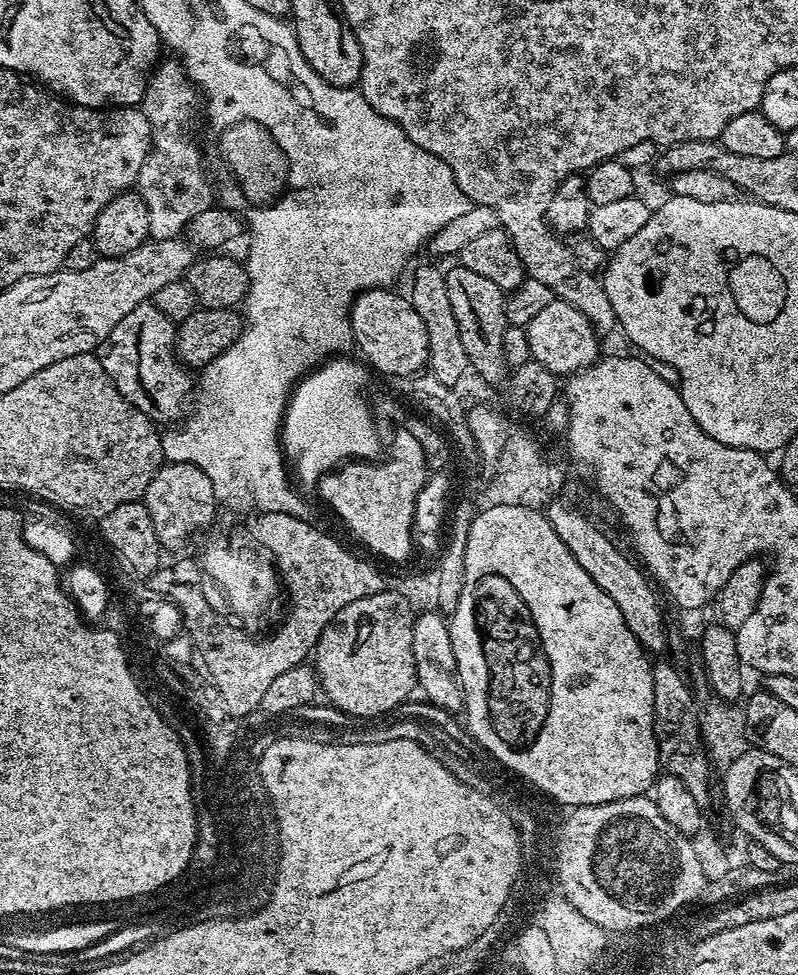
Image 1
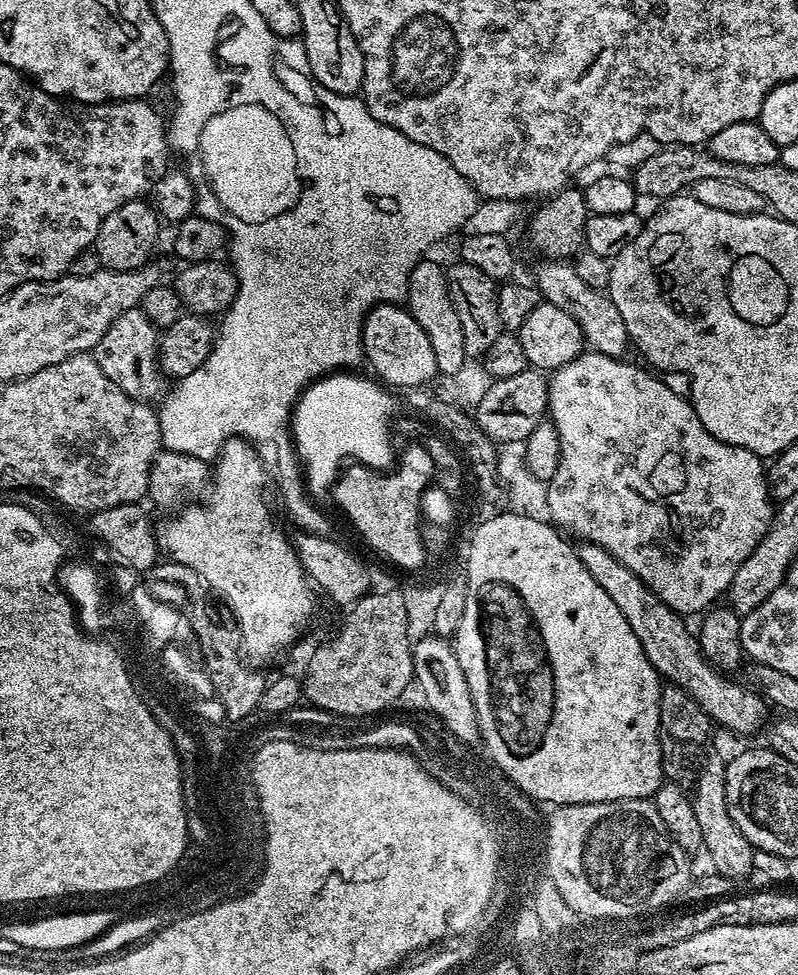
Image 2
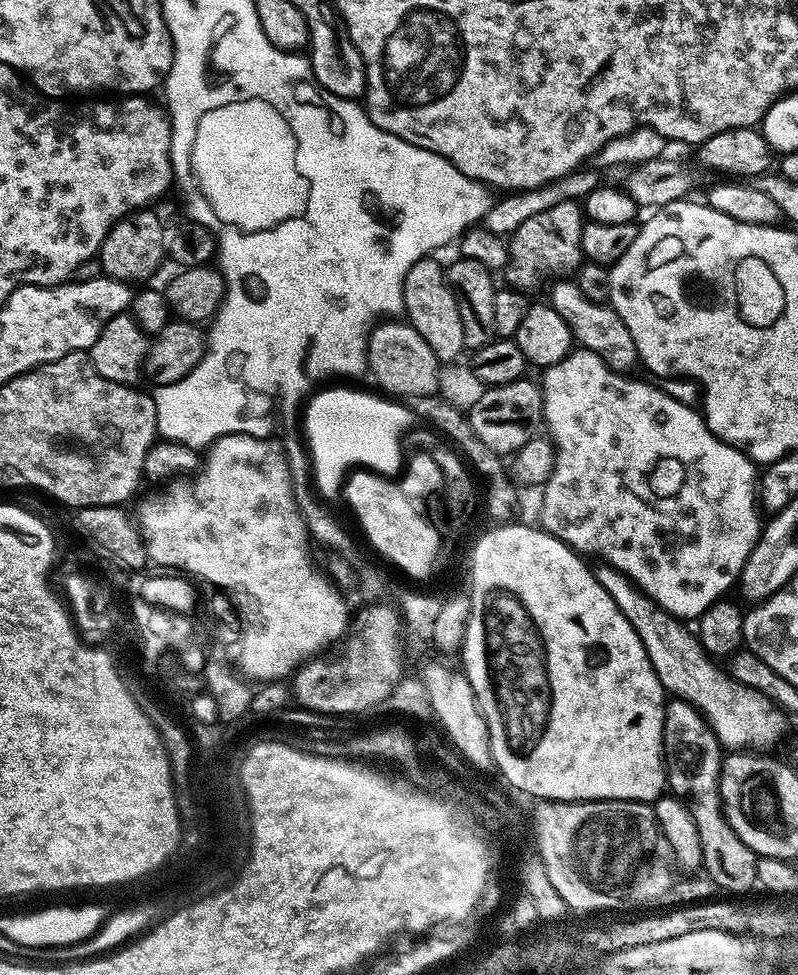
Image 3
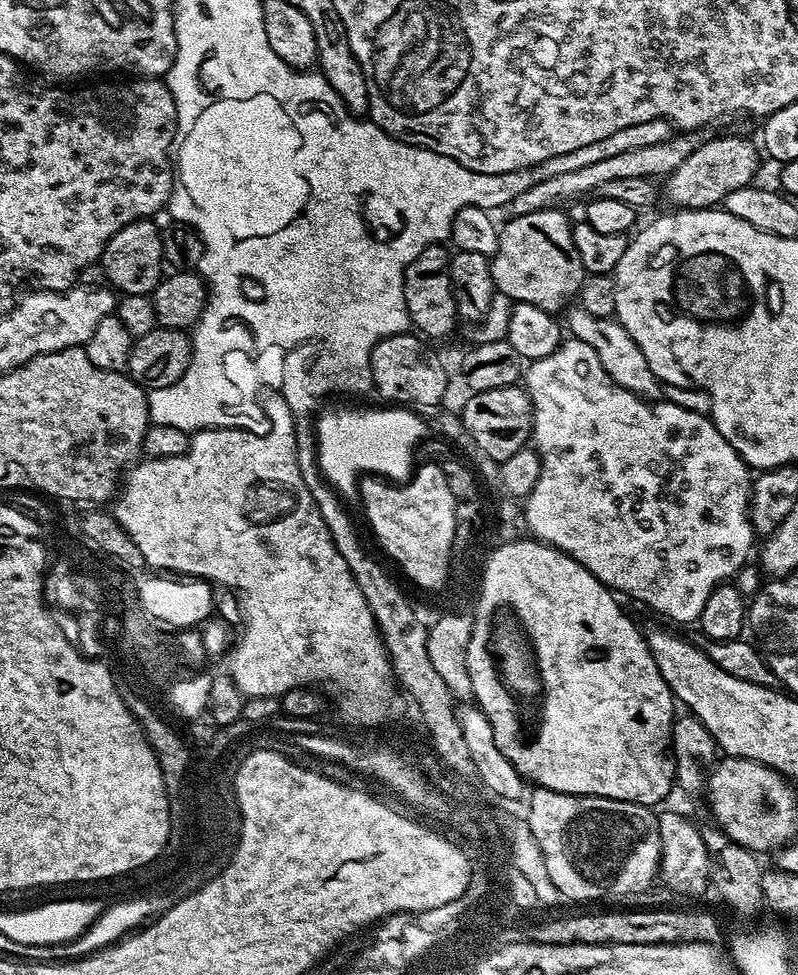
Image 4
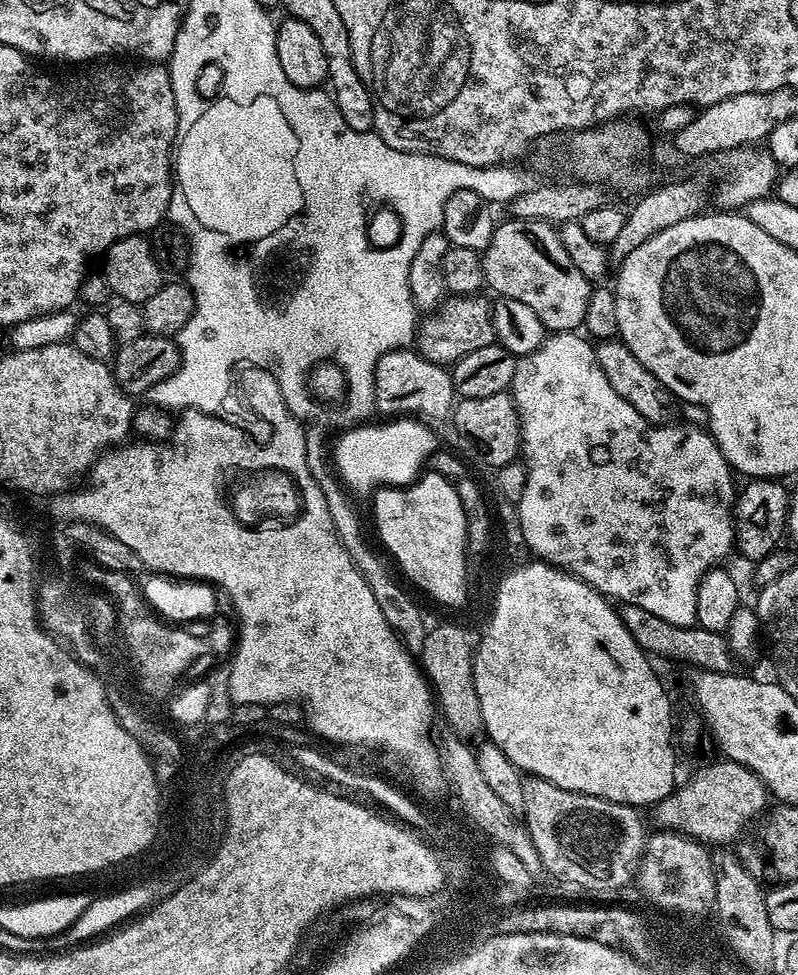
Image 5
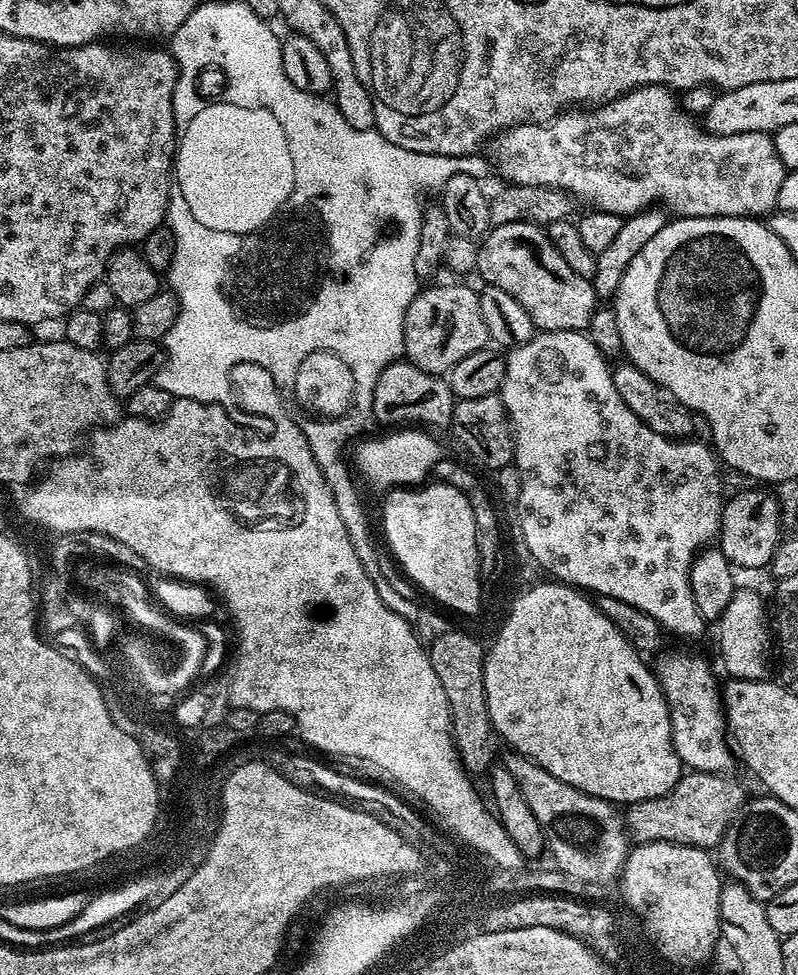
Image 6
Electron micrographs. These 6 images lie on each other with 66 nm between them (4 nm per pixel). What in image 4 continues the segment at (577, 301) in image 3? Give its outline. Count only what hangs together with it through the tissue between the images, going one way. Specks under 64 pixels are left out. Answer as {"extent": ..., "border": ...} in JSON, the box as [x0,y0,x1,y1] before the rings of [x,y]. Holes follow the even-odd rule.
{"extent":[566,306,661,402],"border":[[[579,306],[569,307],[566,312],[567,316],[567,331],[569,328],[572,331],[569,333],[575,339],[586,342],[594,350],[594,354],[598,354],[598,362],[602,366],[602,370],[606,370],[606,374],[610,374],[610,378],[615,384],[649,402],[661,399],[660,379],[650,370],[650,362],[646,362],[646,354],[642,354],[642,350],[638,350],[638,342],[634,342],[634,338],[630,338],[630,334],[626,334],[626,330],[620,325],[619,320],[611,316],[596,318],[594,314],[588,314]]]}

